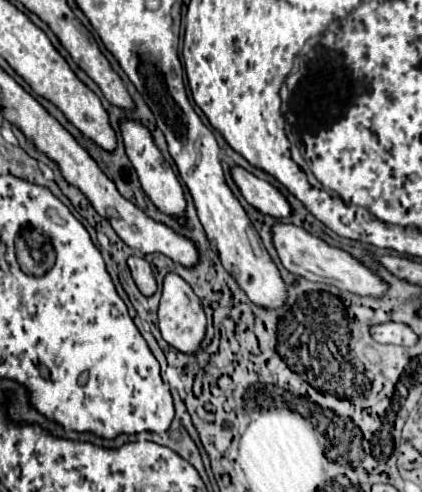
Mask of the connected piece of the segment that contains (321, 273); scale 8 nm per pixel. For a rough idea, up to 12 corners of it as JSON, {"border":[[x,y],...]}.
{"border":[[277,221],[283,267],[309,281],[381,297],[387,285],[349,253]]}

